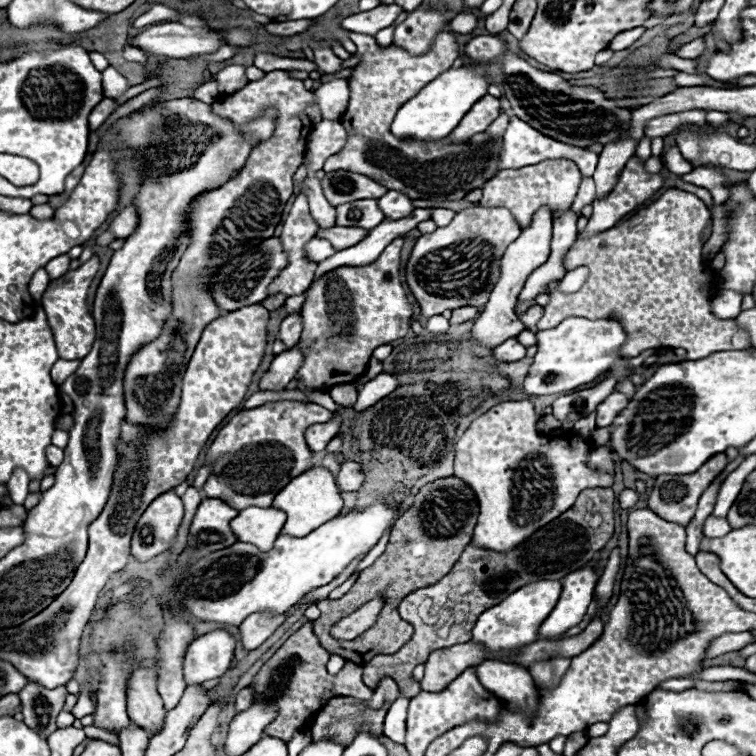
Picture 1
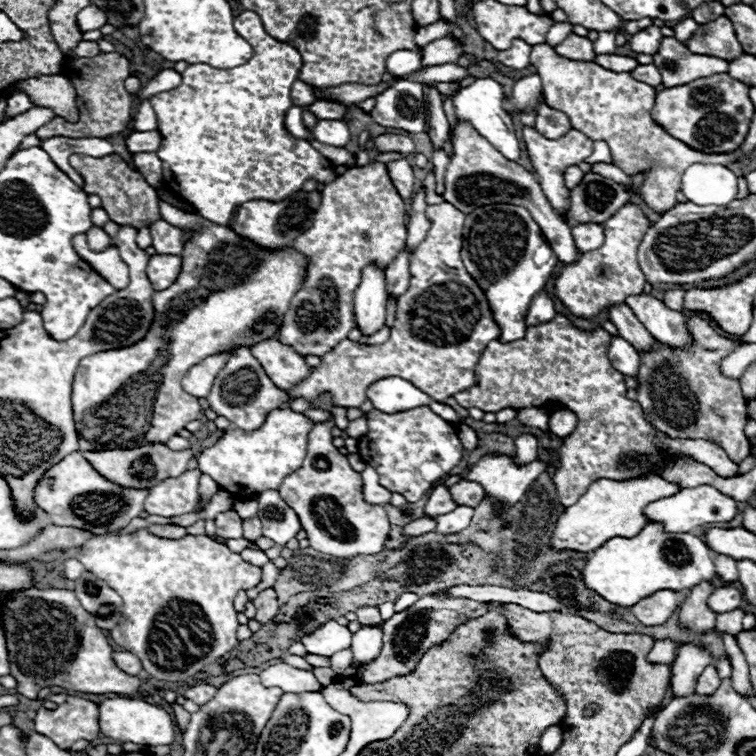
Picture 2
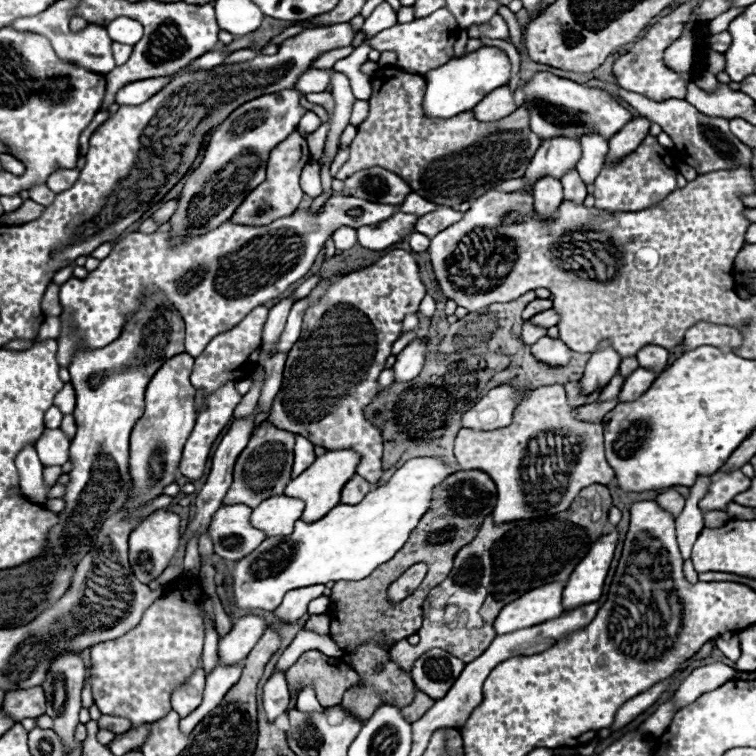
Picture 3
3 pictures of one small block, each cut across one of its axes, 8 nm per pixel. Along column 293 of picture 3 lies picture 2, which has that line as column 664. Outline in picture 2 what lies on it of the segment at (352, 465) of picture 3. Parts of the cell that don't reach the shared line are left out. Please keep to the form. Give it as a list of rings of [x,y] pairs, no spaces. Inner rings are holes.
[[[656,474],[642,476],[638,480],[624,480],[624,482],[616,482],[616,480],[608,480],[608,478],[596,480],[578,498],[576,504],[568,506],[562,512],[562,516],[558,516],[558,522],[556,522],[552,538],[550,538],[550,546],[560,552],[574,550],[574,552],[588,554],[588,552],[594,552],[596,548],[600,548],[602,544],[606,544],[614,536],[622,536],[622,538],[636,536],[648,524],[646,516],[642,514],[644,506],[650,502],[656,502],[658,498],[672,496],[678,490],[680,488],[676,484],[670,484]]]

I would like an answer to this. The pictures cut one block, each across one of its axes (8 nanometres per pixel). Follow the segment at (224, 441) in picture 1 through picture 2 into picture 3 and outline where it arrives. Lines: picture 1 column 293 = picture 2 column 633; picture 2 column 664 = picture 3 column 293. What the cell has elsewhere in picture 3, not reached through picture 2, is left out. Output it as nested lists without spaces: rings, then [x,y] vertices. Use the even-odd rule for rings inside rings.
[[[262,422],[262,426],[254,430],[248,446],[236,460],[234,482],[224,496],[224,504],[246,504],[250,508],[256,508],[262,500],[276,494],[284,494],[284,488],[290,482],[292,472],[292,458],[294,458],[292,448],[294,448],[292,432],[284,432],[268,422]]]

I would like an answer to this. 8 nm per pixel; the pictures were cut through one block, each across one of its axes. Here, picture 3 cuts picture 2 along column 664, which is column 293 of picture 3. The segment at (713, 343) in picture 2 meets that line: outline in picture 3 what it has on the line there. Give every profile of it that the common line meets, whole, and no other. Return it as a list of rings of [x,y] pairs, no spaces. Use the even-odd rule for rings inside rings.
[[[392,250],[378,262],[366,268],[358,268],[336,282],[332,282],[326,294],[312,304],[304,314],[302,336],[292,346],[286,358],[282,388],[266,418],[276,428],[292,434],[306,436],[312,444],[326,450],[354,450],[362,456],[358,474],[366,478],[374,488],[382,476],[382,432],[374,428],[364,416],[366,406],[378,396],[378,376],[386,368],[386,360],[392,354],[392,344],[402,334],[402,320],[410,312],[418,312],[426,288],[420,280],[418,262],[406,250]]]

